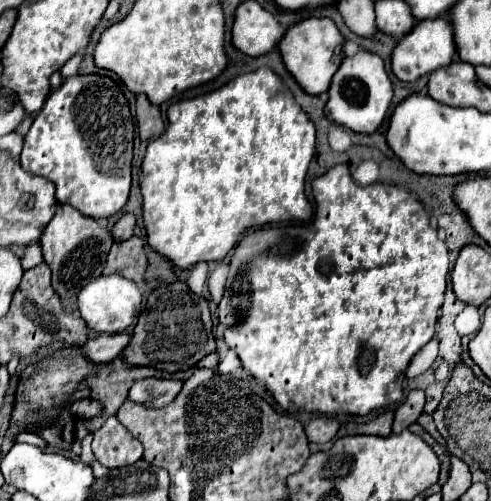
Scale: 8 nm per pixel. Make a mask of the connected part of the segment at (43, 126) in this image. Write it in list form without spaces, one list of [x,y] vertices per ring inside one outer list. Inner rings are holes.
[[[71,76],[53,90],[31,124],[21,166],[31,174],[49,178],[57,186],[57,202],[77,208],[89,218],[117,214],[131,188],[133,118],[123,90],[107,76]]]

